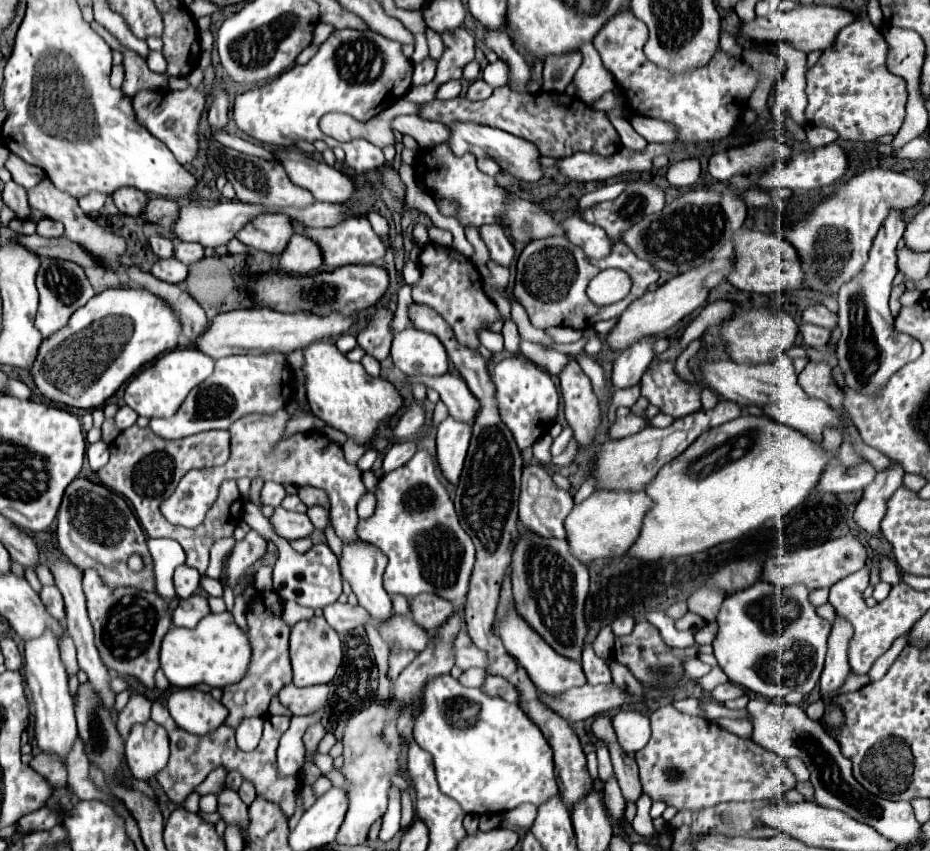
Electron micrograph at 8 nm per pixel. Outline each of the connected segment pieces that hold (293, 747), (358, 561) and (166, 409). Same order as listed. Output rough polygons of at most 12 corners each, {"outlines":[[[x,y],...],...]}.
{"outlines":[[[292,716],[280,738],[280,778],[298,774],[306,756],[302,734],[314,716]],[[344,544],[342,578],[378,622],[392,616],[378,548]],[[176,348],[126,384],[138,416],[168,418],[214,370],[196,348]]]}

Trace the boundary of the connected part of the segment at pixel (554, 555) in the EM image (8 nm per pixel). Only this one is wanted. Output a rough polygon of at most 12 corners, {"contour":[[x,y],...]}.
{"contour":[[520,528],[512,588],[520,618],[580,662],[586,564],[568,542]]}

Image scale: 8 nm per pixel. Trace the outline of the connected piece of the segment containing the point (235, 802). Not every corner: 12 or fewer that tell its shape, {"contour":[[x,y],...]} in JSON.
{"contour":[[218,792],[218,814],[226,824],[248,824],[248,808],[238,792]]}

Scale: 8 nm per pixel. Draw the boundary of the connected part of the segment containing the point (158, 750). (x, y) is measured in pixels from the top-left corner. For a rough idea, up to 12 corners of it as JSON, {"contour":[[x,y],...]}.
{"contour":[[150,720],[132,728],[126,762],[152,782],[168,764],[168,734]]}

